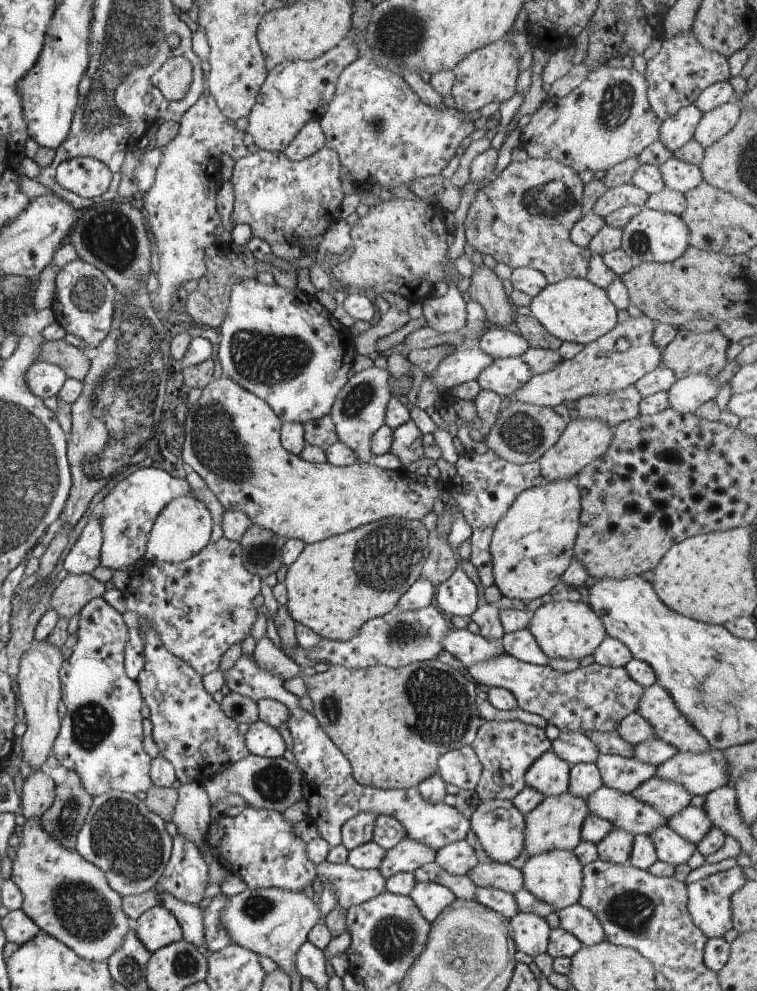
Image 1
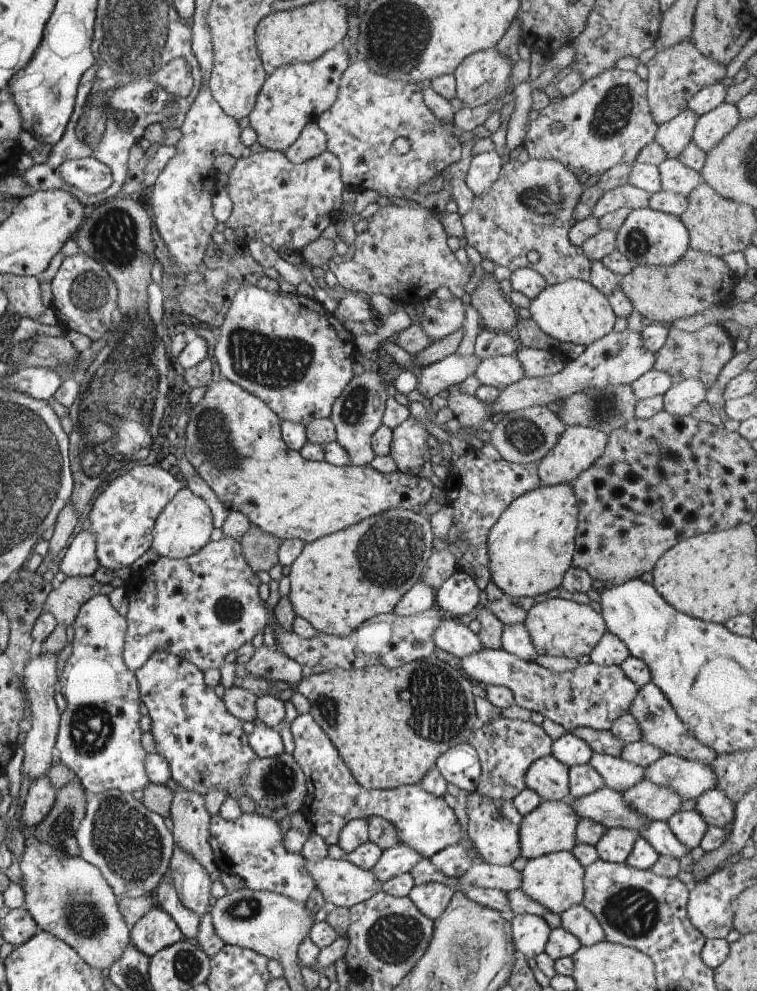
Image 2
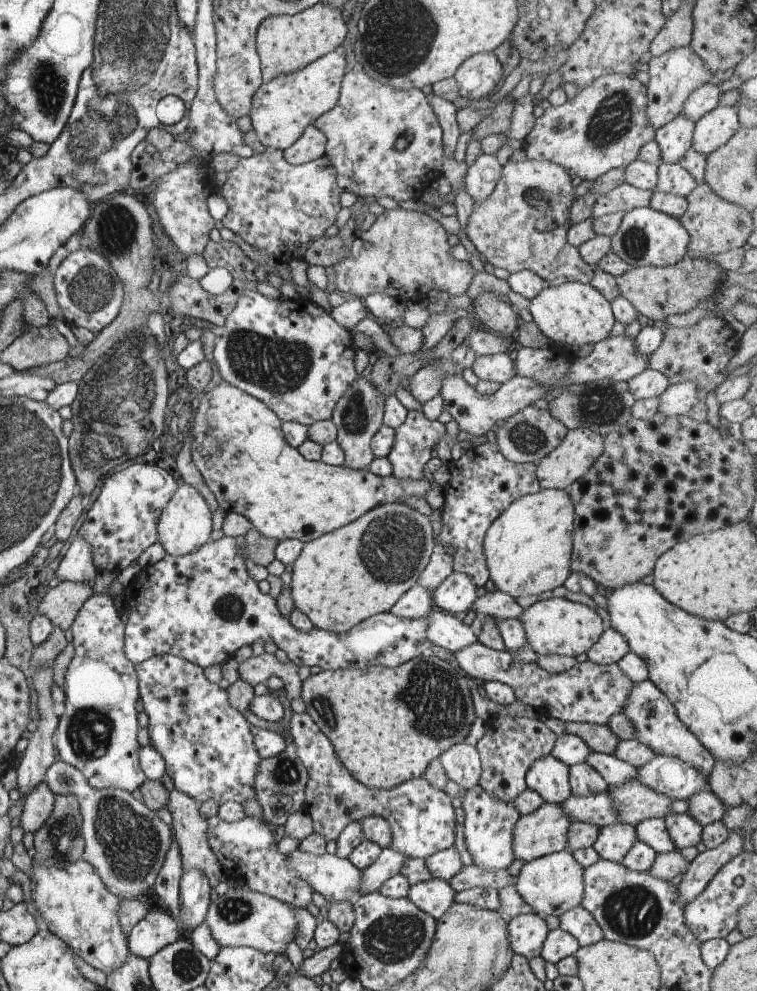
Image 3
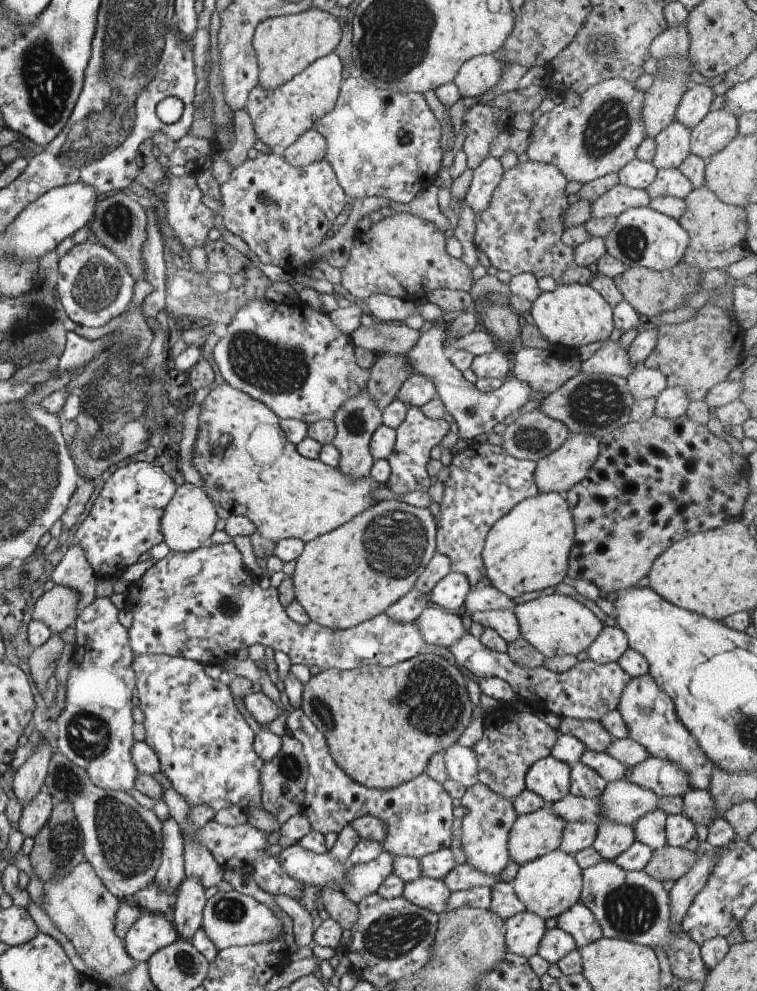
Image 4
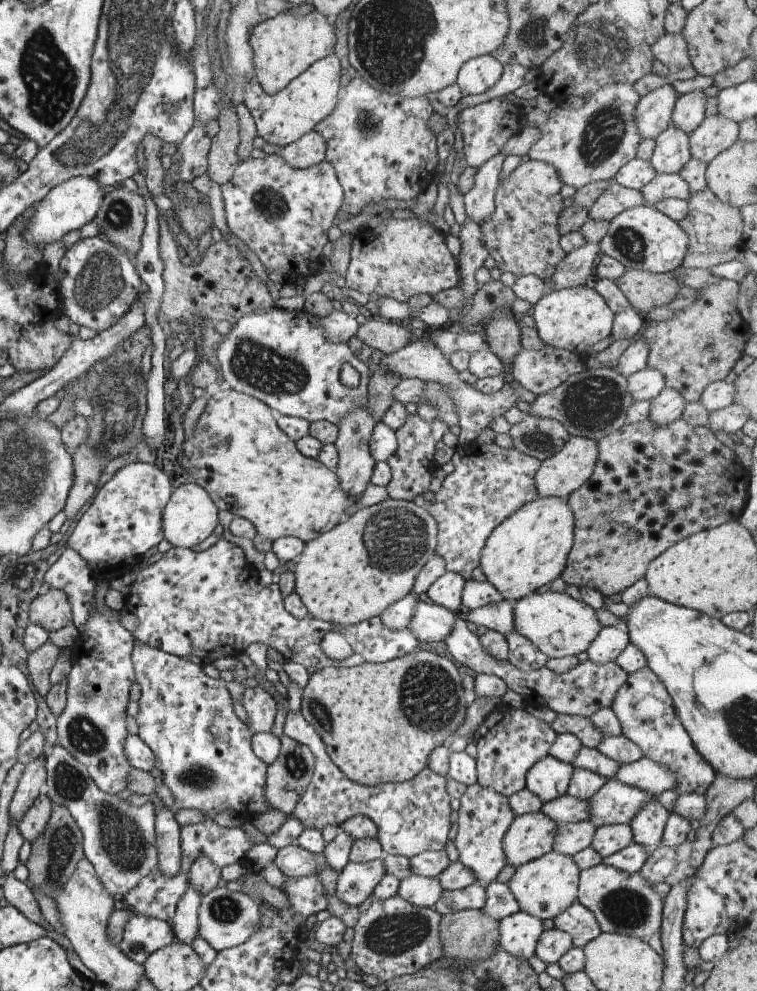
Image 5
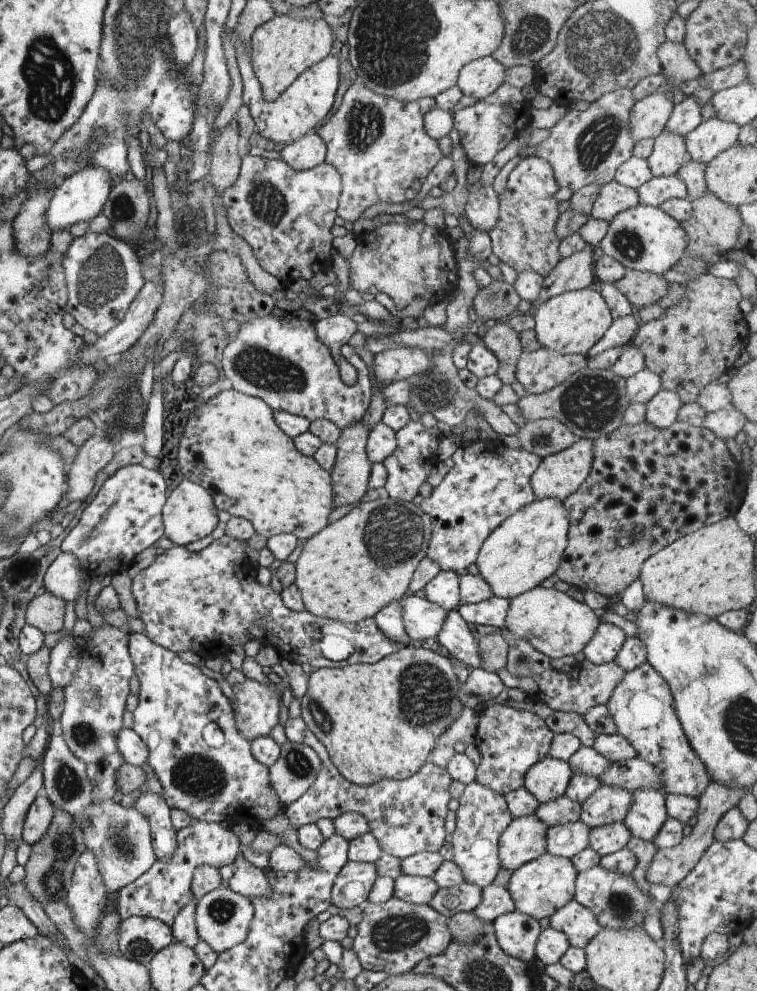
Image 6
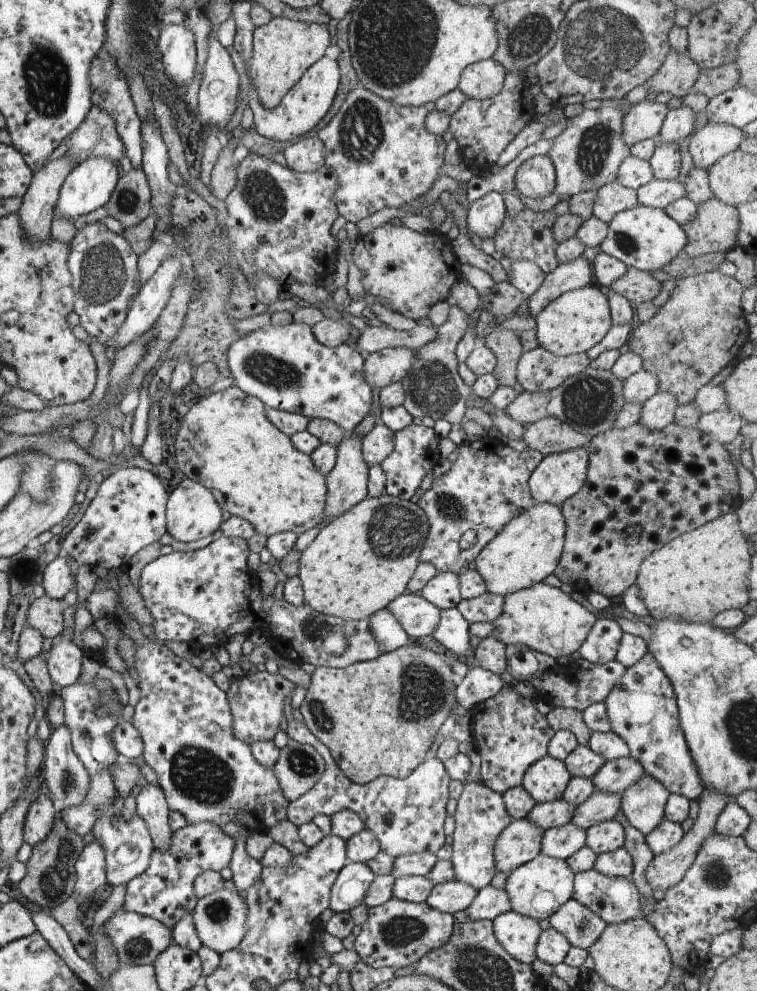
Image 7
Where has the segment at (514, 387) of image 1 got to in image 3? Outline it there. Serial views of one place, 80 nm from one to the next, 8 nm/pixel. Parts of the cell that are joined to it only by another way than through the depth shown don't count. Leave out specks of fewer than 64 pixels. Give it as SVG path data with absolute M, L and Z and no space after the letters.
M508 351L477 357L472 370L480 381L492 381L499 385L517 374L514 357Z

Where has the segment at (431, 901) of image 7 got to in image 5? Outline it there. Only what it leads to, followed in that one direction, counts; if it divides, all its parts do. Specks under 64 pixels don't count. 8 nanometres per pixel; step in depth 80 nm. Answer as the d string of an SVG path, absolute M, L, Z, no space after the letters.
M476 882L453 891L444 891L433 908L441 915L449 915L466 909L481 910L486 902L485 886Z

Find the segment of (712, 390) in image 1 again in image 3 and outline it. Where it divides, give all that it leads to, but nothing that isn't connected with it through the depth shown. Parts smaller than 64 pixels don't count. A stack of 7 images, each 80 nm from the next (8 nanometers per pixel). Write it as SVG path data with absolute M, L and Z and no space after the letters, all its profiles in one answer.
M682 381L671 384L659 398L659 412L669 417L686 415L692 405L700 400L695 382Z

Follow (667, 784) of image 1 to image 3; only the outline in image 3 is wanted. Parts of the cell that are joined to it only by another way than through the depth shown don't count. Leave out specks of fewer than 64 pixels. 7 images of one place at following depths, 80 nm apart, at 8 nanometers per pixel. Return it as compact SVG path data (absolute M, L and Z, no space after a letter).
M636 779L621 785L608 786L608 792L620 823L635 827L640 821L664 817L670 812L670 797L657 793Z

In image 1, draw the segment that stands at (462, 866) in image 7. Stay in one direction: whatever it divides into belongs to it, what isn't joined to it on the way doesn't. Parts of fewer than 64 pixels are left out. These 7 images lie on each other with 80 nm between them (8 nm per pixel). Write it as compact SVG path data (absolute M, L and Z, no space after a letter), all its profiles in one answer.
M491 799L480 802L470 819L470 833L480 841L480 846L491 861L509 863L524 853L524 828L526 818L509 799Z

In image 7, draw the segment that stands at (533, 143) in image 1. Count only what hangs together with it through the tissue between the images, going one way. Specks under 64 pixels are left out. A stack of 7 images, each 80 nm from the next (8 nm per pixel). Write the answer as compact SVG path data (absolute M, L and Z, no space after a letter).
M626 98L604 100L603 105L596 110L586 110L579 116L569 120L567 128L554 139L554 143L547 156L555 167L555 190L560 199L570 199L572 196L587 191L596 191L602 189L609 183L614 183L617 179L618 168L622 162L629 156L629 148L626 142L622 140L622 122L623 103Z

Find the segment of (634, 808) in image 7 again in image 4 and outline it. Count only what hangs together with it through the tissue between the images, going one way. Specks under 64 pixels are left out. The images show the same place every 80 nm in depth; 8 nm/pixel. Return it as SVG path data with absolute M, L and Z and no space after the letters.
M659 808L642 815L633 824L636 841L647 844L651 849L666 845L666 819L667 814Z

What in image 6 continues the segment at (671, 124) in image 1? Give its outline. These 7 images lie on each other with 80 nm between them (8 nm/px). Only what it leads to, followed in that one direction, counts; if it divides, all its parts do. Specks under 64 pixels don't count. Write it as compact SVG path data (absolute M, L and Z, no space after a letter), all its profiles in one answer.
M662 132L655 138L652 154L647 161L654 177L669 177L678 174L687 155L684 137Z

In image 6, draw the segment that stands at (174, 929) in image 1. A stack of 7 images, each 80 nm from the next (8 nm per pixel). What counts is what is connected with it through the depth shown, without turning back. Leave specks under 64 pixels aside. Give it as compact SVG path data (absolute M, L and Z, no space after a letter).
M138 915L120 921L117 937L120 955L147 967L156 954L174 942L173 930L165 922Z

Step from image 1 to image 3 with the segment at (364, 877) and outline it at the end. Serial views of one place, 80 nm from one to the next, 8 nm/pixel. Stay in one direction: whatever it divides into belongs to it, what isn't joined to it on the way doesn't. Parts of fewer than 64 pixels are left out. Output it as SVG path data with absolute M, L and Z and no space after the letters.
M299 848L287 854L286 860L291 873L304 882L307 882L314 890L316 896L324 896L326 902L350 901L356 902L361 892L361 872L348 860L328 852L316 856L312 853L302 852Z

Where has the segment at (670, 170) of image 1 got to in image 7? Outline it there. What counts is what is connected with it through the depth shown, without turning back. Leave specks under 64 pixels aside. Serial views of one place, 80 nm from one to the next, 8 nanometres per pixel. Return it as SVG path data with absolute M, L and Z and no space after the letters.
M653 179L637 191L637 205L665 210L670 204L687 197L685 186L678 180Z

